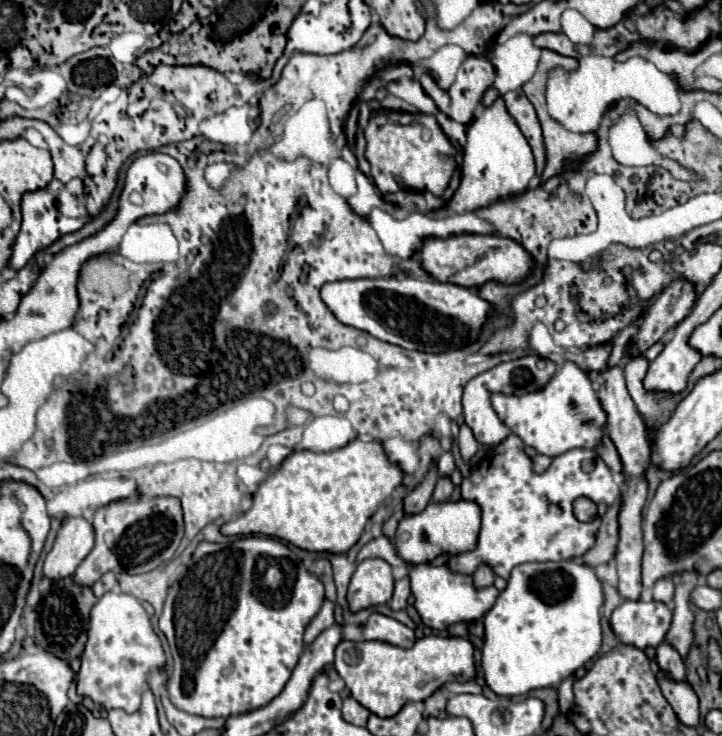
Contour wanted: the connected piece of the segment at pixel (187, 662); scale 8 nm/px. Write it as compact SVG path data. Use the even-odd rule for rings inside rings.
M249 536L227 544L201 544L205 548L195 552L185 576L171 584L159 618L159 630L167 636L173 656L173 672L167 680L167 692L173 706L183 712L203 718L229 718L261 708L281 694L301 656L303 632L319 612L325 600L325 590L321 580L279 540ZM227 668L231 668L229 674L225 674Z

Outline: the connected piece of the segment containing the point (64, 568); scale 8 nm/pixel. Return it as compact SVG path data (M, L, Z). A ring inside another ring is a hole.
M83 516L67 518L55 538L51 552L45 558L45 576L47 578L67 578L75 572L81 560L95 546L95 530L91 522Z

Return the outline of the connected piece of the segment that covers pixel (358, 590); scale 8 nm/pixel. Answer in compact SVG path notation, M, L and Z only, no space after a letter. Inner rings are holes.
M367 558L363 560L349 584L349 606L351 610L361 610L369 606L387 604L393 596L393 574L391 564L383 558Z

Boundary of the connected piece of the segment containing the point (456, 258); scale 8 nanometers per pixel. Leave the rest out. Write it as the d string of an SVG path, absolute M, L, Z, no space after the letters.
M455 234L449 238L425 238L417 250L417 256L421 260L421 268L435 280L463 288L475 288L487 280L499 280L507 284L519 282L533 268L533 258L527 256L527 250L521 244L497 234Z

